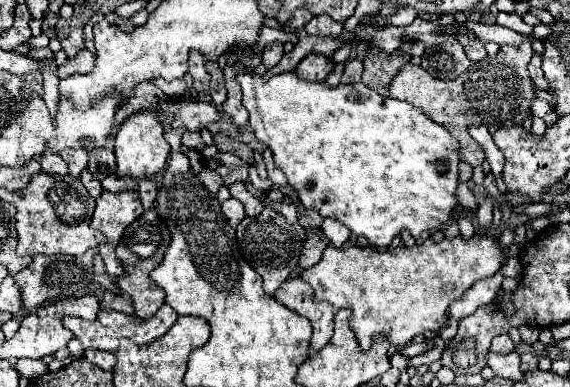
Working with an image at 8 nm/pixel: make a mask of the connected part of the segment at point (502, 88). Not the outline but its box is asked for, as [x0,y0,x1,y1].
[387,40,535,166]

